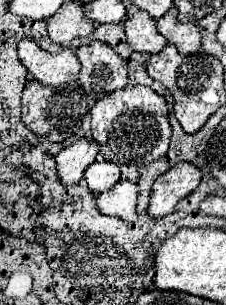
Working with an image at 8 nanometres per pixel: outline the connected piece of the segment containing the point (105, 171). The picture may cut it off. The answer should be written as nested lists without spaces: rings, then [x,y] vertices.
[[[98,157],[98,161],[94,161],[84,171],[84,179],[86,179],[88,189],[98,195],[98,193],[110,189],[112,183],[118,183],[120,181],[120,167],[114,165],[112,161],[106,161],[106,159]]]

